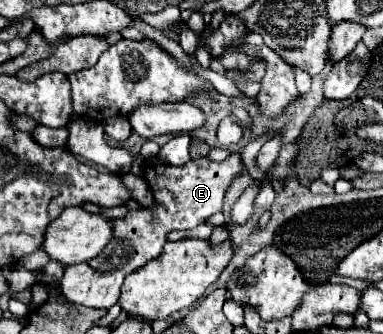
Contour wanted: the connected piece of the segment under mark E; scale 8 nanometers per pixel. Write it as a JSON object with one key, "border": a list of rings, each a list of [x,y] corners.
{"border":[[[160,157],[144,159],[142,173],[154,193],[154,205],[142,207],[136,211],[128,211],[126,217],[116,219],[114,225],[114,239],[108,243],[108,247],[96,255],[94,259],[74,265],[72,271],[64,271],[64,277],[60,279],[60,293],[64,299],[76,305],[94,307],[94,309],[110,309],[118,297],[124,277],[130,271],[136,271],[146,261],[160,255],[166,235],[174,229],[192,229],[200,223],[204,223],[206,217],[220,213],[224,205],[224,193],[228,183],[242,171],[238,157],[228,157],[220,163],[202,159],[192,159],[190,163],[182,167],[172,167]]]}

